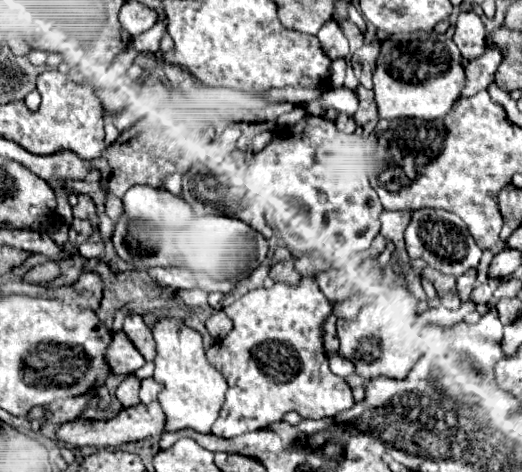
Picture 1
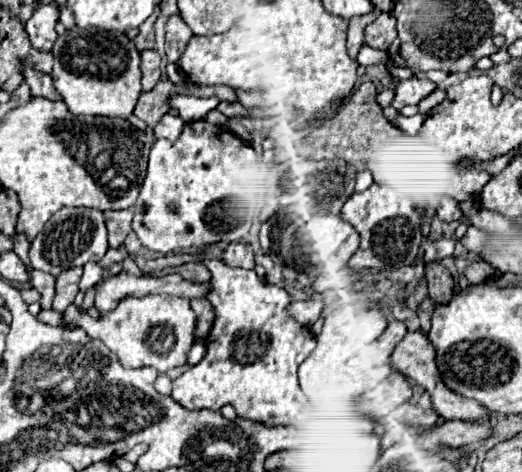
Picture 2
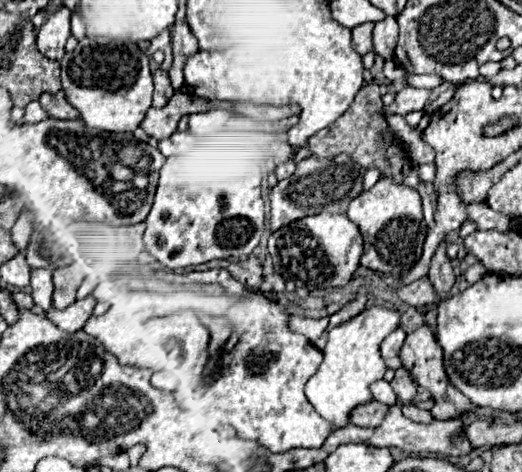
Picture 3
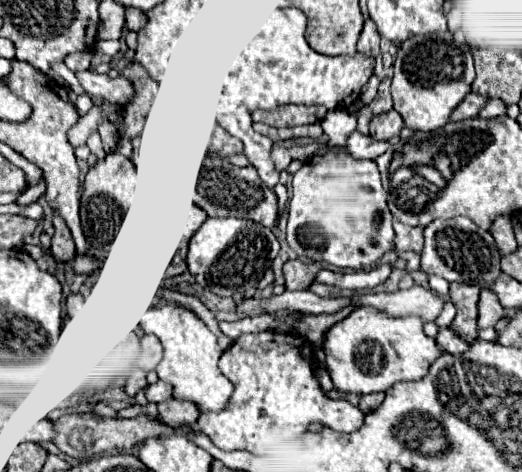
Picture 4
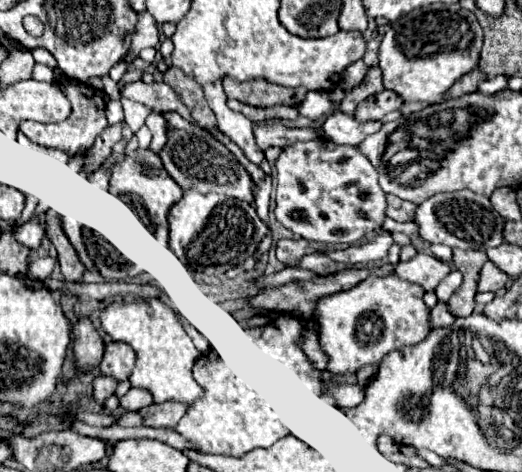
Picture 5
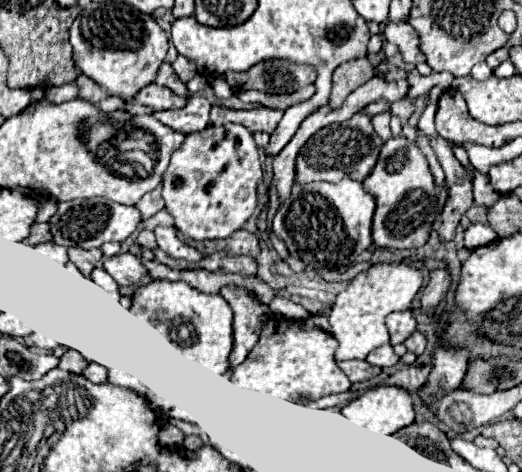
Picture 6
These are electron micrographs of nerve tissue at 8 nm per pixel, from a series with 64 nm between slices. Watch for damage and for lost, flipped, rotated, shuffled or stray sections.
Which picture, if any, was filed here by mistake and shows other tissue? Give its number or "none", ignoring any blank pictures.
none

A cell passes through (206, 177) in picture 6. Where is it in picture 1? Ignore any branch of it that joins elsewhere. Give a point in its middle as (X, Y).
(310, 188)

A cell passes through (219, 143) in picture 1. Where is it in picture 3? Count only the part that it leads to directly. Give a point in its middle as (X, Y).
(281, 153)

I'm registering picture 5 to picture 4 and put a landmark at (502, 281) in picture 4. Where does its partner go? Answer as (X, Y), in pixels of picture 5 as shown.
(509, 248)

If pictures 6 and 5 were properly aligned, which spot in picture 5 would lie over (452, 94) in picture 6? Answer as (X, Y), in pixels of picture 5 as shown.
(88, 98)

